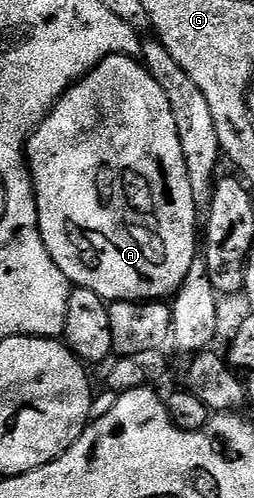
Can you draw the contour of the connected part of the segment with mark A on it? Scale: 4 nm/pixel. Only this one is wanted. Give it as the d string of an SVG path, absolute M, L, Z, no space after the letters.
M127 55L99 61L52 106L48 118L28 138L26 156L36 188L42 243L69 283L86 287L109 303L152 302L175 294L198 255L198 210L170 99L144 64Z

